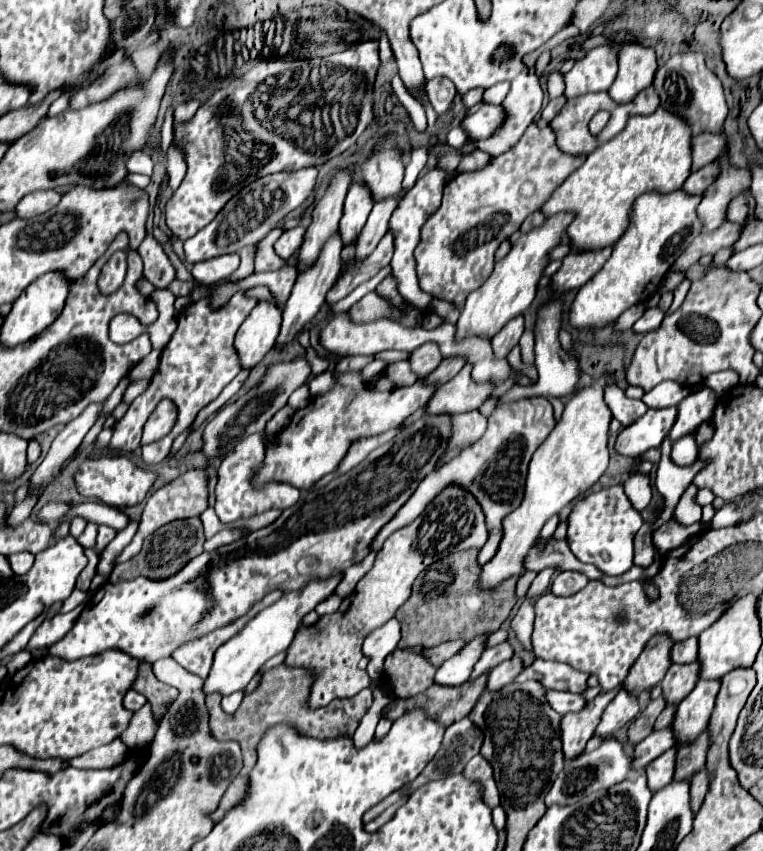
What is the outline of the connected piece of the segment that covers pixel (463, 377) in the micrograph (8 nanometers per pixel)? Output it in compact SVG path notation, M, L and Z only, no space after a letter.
M465 364L463 370L449 382L441 384L433 398L427 404L429 414L461 414L479 408L487 398L491 398L495 384L493 382L475 382L471 378L471 364Z

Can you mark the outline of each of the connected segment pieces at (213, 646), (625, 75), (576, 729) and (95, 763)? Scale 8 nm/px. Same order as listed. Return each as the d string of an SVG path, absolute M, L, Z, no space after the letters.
M273 590L273 592L265 594L257 604L253 604L253 608L245 616L237 618L233 624L217 628L215 632L209 632L203 638L195 638L195 640L189 640L187 644L181 644L171 654L173 660L179 662L191 674L206 679L213 664L215 650L239 632L239 624L245 624L245 620L251 620L257 612L261 612L265 608L265 602L275 602L281 594L283 594L281 590Z
M604 35L589 37L582 44L582 49L591 50L602 45L611 46L618 52L617 78L609 88L609 96L619 104L633 100L639 90L653 82L653 74L657 70L655 50L641 44L615 44Z
M613 688L611 692L599 694L595 700L591 700L581 712L565 714L561 720L561 740L563 740L563 754L565 760L573 760L585 752L585 744L593 736L603 710L613 700L613 696L621 690Z
M116 738L107 746L91 750L79 758L73 758L69 764L75 768L83 768L83 770L91 770L91 768L107 770L107 768L113 768L122 763L127 751L129 751L127 746L121 742L120 738Z

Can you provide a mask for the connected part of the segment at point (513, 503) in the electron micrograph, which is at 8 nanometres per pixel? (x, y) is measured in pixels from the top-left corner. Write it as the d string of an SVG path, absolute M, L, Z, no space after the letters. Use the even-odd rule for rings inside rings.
M523 398L517 402L507 402L507 404L499 404L493 414L489 416L489 426L487 432L471 446L467 446L465 452L461 452L455 460L451 460L447 466L433 470L415 490L415 494L405 502L405 506L397 512L397 516L383 526L383 530L379 532L373 550L381 548L381 544L387 540L389 534L393 534L395 530L411 524L423 510L425 506L449 484L459 484L465 486L481 504L485 518L487 518L487 530L489 530L489 540L487 544L481 548L479 552L479 564L487 564L497 548L499 548L499 540L503 538L503 518L517 508L517 504L521 504L523 500L523 492L525 492L525 476L527 476L527 464L531 460L531 454L537 450L537 446L551 434L551 430L555 428L555 416L553 416L553 406L545 400L545 398Z

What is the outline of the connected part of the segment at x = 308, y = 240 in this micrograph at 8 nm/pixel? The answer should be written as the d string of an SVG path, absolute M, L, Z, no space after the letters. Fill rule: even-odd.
M353 168L339 170L333 176L333 180L331 180L327 192L323 194L323 198L313 208L311 224L305 232L303 246L301 246L301 252L299 252L297 270L305 270L307 266L311 266L317 260L317 256L319 256L323 244L327 242L327 238L333 236L335 230L339 228L339 220L343 216L343 200L347 196L353 174L355 174Z

